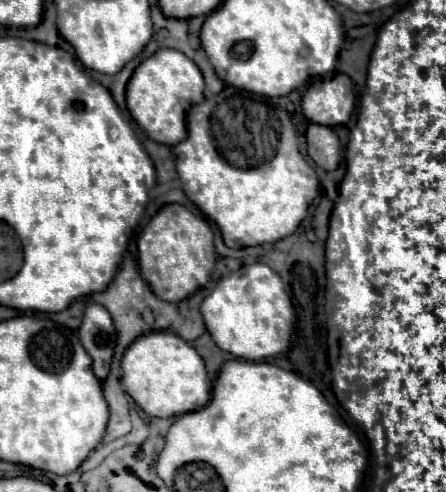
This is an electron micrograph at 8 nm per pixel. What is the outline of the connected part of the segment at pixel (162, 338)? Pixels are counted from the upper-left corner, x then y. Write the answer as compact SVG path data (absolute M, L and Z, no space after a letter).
M151 331L135 339L121 361L121 383L133 401L151 417L173 417L203 407L209 397L209 379L199 353L169 331Z

